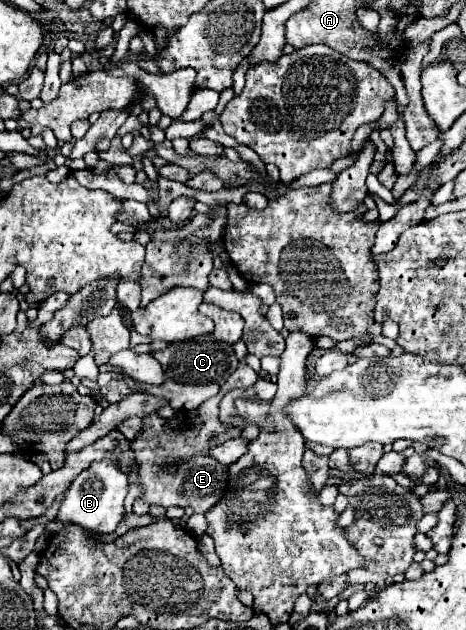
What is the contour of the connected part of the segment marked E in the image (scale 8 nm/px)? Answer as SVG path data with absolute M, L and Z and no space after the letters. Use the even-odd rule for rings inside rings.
M240 361L238 369L220 387L220 393L216 397L204 401L198 409L178 411L172 419L162 419L160 415L148 415L142 419L144 421L142 435L138 439L130 441L136 461L142 465L142 469L138 471L140 485L144 487L140 499L144 499L148 505L192 507L194 513L206 513L206 509L212 509L214 503L218 503L218 499L222 497L222 493L226 491L226 485L228 485L226 467L220 465L216 459L206 457L202 451L240 435L242 427L228 427L228 425L220 423L218 403L228 391L252 387L256 383L256 379L258 379L258 375L244 361ZM172 459L180 461L176 473L172 475L172 473L160 471L160 465L166 461L172 461Z

